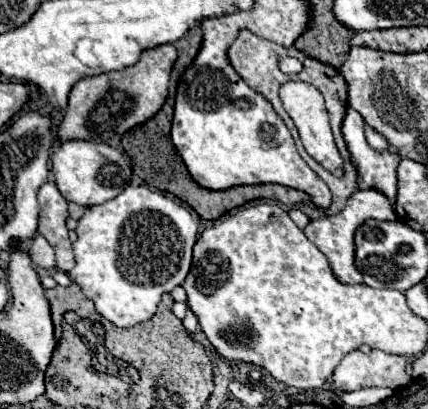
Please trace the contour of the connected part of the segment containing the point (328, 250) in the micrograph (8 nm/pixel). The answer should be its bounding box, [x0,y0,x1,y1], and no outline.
[303,189,395,285]

